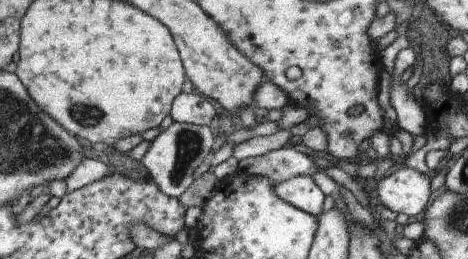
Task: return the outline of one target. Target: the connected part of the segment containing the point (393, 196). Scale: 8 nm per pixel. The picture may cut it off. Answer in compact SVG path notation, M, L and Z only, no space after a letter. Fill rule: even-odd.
M409 167L399 168L391 175L384 177L376 186L376 196L383 206L398 214L406 214L412 220L418 219L430 200L433 198L430 179L424 173Z

